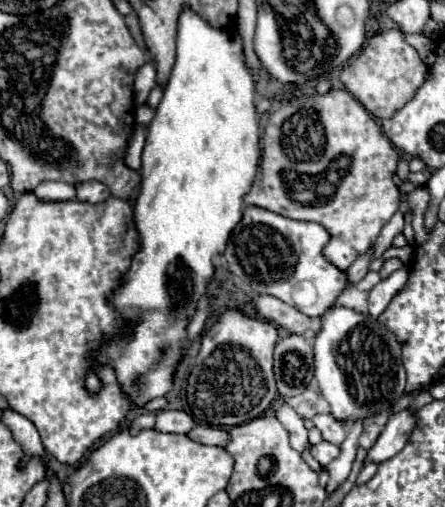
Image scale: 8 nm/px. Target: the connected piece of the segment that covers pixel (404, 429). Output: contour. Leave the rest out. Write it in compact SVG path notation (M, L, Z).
M403 409L403 411L391 413L377 443L373 445L373 449L369 449L367 461L381 463L381 461L397 455L407 445L415 425L417 425L417 413L413 409Z

